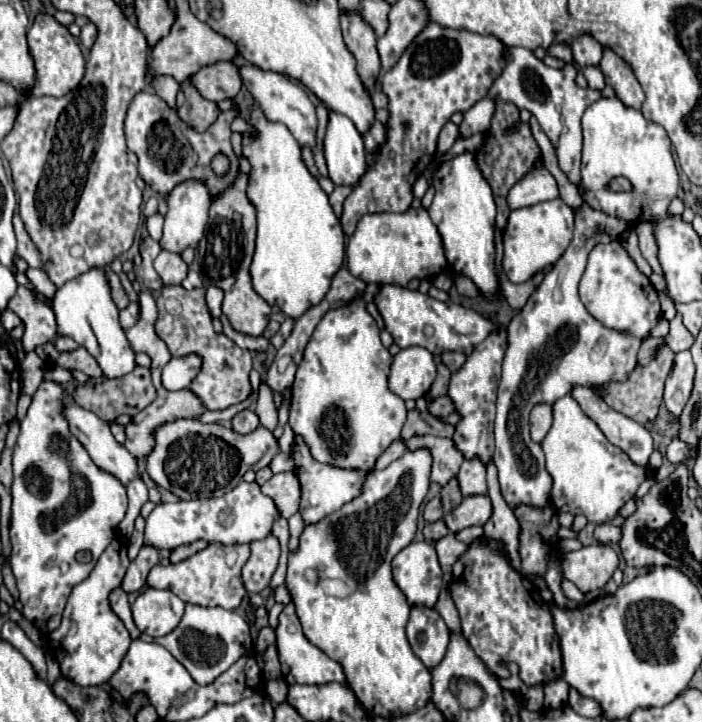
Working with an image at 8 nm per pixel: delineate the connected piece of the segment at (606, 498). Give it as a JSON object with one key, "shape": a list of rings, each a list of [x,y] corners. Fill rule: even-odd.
{"shape":[[[564,395],[552,403],[554,423],[542,441],[546,455],[546,471],[552,477],[552,505],[560,513],[586,515],[588,521],[602,523],[618,515],[618,509],[634,497],[646,471],[636,467],[624,451],[614,447],[600,427],[580,409],[572,395]]]}

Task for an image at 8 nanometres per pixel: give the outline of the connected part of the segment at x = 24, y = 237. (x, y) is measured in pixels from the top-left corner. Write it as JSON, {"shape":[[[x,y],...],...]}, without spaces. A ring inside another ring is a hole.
{"shape":[[[18,213],[14,215],[14,231],[16,231],[16,239],[18,239],[16,255],[18,255],[18,257],[22,257],[30,267],[34,267],[34,269],[44,269],[42,255],[40,255],[38,247],[34,245],[34,241],[30,239],[30,235],[26,233],[24,223],[22,223],[22,219],[20,219],[20,215],[18,215]]]}

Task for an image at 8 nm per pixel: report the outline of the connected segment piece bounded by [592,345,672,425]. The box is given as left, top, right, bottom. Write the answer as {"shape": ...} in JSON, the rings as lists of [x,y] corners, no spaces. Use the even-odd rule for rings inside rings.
{"shape":[[[662,345],[654,353],[652,361],[648,365],[636,365],[626,381],[608,381],[604,385],[594,385],[592,391],[602,391],[602,399],[606,401],[608,407],[638,421],[640,425],[646,425],[648,421],[654,421],[658,415],[658,407],[662,403],[664,393],[664,379],[670,373],[670,369],[672,369],[672,351],[666,345]]]}

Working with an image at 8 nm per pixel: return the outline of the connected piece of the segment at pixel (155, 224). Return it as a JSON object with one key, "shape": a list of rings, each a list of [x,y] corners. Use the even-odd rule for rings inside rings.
{"shape":[[[160,213],[150,215],[150,217],[146,219],[146,227],[148,227],[148,233],[150,233],[152,239],[160,241],[160,237],[162,237],[162,225],[164,225],[164,217],[162,217]]]}

